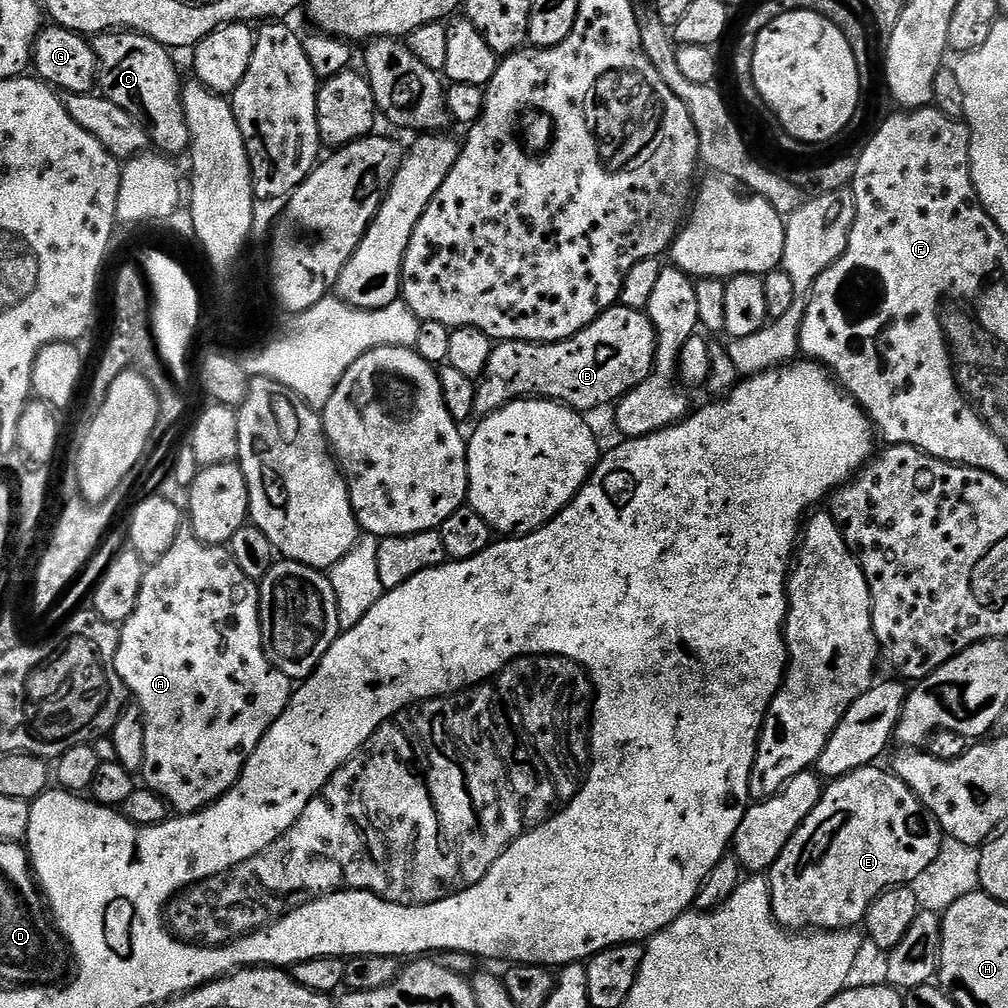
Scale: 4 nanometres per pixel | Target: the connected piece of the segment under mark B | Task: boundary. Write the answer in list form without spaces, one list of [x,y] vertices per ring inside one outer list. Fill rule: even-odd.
[[[613,306],[606,309],[593,324],[586,326],[569,340],[559,340],[557,344],[531,344],[521,340],[497,343],[490,354],[490,362],[476,385],[475,415],[483,418],[510,402],[529,398],[554,400],[588,414],[591,408],[600,408],[603,404],[615,405],[652,373],[655,362],[656,331],[647,315],[633,308]]]

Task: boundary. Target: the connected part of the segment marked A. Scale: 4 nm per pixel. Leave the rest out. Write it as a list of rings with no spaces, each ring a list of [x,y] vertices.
[[[182,530],[176,535],[176,541],[158,558],[155,564],[145,571],[142,578],[142,586],[138,594],[138,602],[134,606],[134,614],[119,625],[120,645],[116,655],[116,669],[118,678],[122,678],[125,689],[136,699],[135,707],[138,709],[144,724],[144,737],[146,738],[146,758],[142,769],[143,783],[153,792],[162,797],[169,809],[176,814],[199,812],[208,807],[220,796],[225,796],[230,788],[236,785],[236,779],[242,774],[252,751],[264,740],[264,735],[270,730],[270,726],[286,710],[286,706],[292,700],[294,691],[293,681],[288,679],[268,661],[262,642],[262,630],[260,629],[260,589],[257,581],[246,578],[242,574],[238,562],[234,562],[232,553],[227,547],[218,544],[202,542],[190,530]]]

